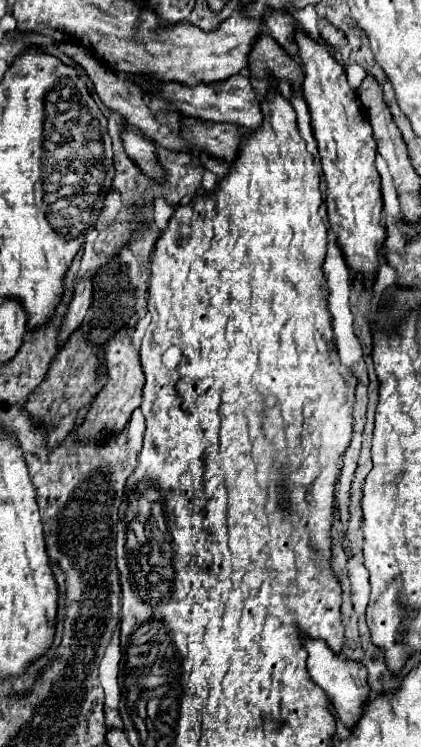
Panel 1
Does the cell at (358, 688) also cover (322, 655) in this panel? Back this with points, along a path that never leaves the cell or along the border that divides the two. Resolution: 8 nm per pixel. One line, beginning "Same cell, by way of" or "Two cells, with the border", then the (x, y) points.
Same cell, by way of (346, 686)

